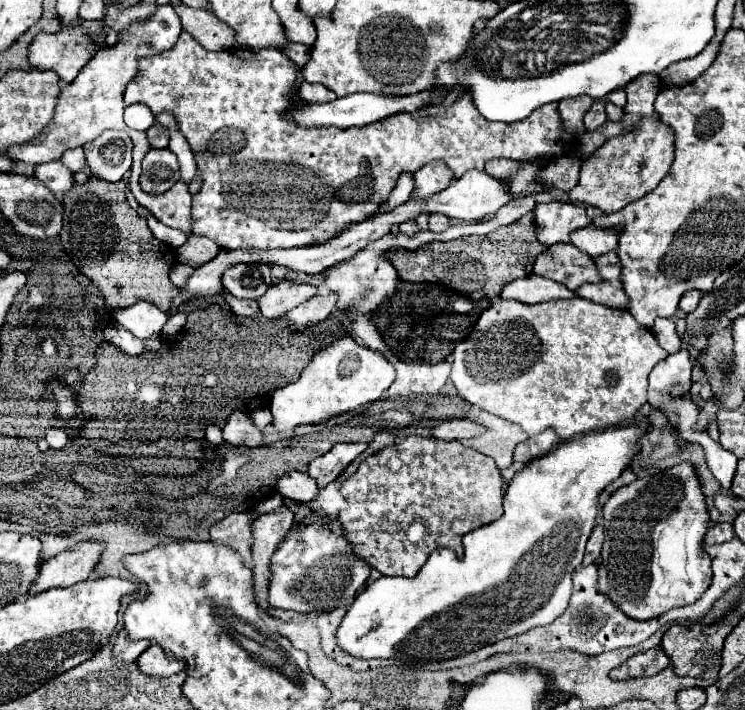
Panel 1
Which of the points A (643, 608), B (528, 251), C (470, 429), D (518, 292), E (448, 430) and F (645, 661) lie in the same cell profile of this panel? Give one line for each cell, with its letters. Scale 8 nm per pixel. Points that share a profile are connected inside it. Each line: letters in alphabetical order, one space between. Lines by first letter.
A
B
C E
D
F

